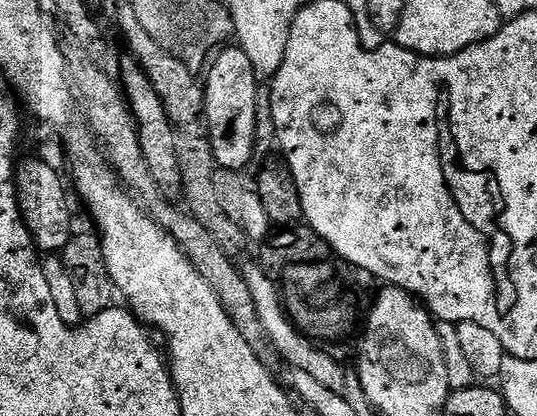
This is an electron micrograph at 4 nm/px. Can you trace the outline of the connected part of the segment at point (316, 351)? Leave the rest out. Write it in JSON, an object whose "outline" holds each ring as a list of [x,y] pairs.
{"outline":[[[261,265],[245,267],[246,283],[252,292],[252,300],[256,300],[256,312],[260,316],[260,321],[264,324],[264,332],[272,340],[272,344],[278,349],[281,361],[291,362],[289,365],[300,372],[308,372],[318,383],[324,384],[324,388],[332,388],[332,392],[344,394],[345,378],[348,373],[330,354],[325,354],[321,345],[315,344],[306,335],[297,330],[286,314],[286,309],[282,306],[282,301],[278,295],[276,284],[266,275]]]}

